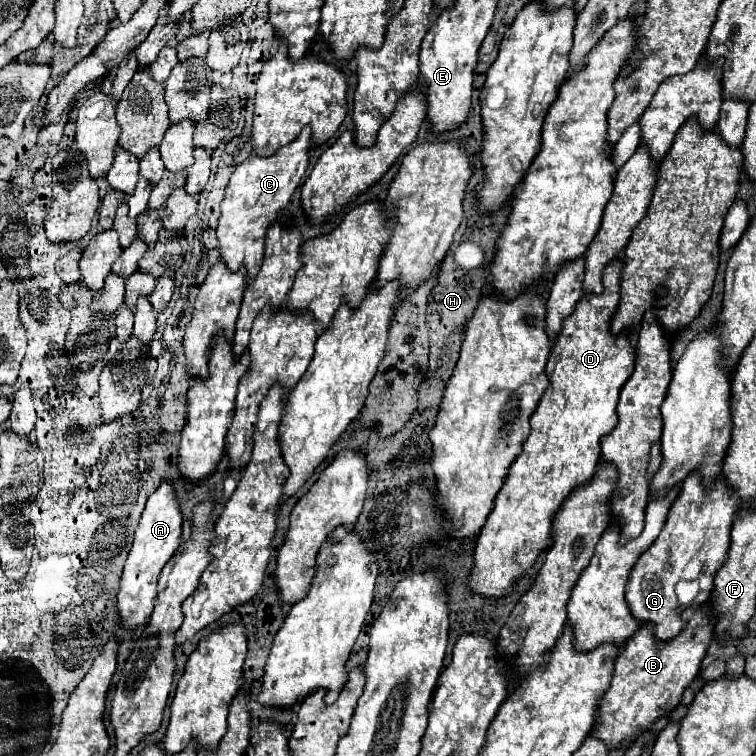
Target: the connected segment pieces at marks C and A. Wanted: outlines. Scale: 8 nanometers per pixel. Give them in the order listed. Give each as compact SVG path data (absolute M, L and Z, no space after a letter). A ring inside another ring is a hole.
M304 126L300 136L276 150L272 156L248 156L240 162L226 186L226 194L222 200L222 214L218 220L218 244L220 254L230 270L238 270L242 264L248 268L250 278L256 276L260 268L260 260L264 254L266 230L276 220L278 212L288 204L290 196L298 188L306 168L308 168L308 154L312 148L312 134L310 126Z
M162 480L162 484L148 496L144 512L140 516L132 548L128 552L124 574L118 592L118 614L122 618L122 626L138 628L144 626L152 614L154 600L158 594L158 576L164 564L174 556L178 546L182 544L182 510L176 498L174 486L170 480Z

